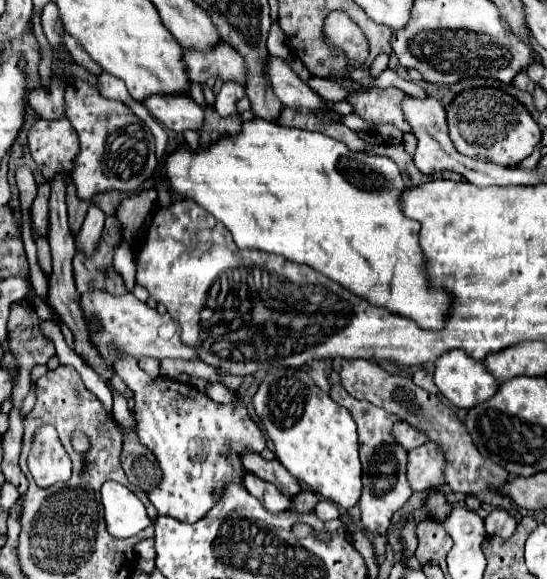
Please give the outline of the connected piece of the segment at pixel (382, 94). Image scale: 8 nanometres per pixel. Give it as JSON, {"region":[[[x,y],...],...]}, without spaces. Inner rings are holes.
{"region":[[[371,89],[367,93],[353,93],[347,101],[355,105],[355,113],[371,123],[393,123],[401,131],[409,131],[405,117],[401,117],[401,97],[403,91],[389,89]]]}

